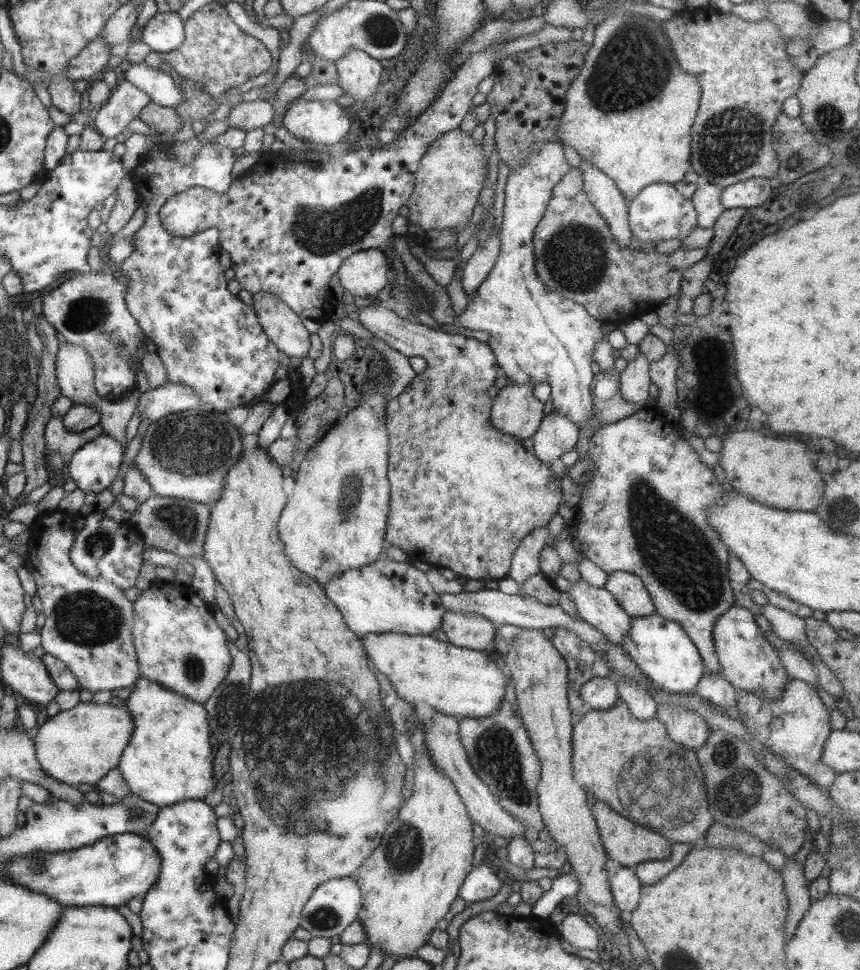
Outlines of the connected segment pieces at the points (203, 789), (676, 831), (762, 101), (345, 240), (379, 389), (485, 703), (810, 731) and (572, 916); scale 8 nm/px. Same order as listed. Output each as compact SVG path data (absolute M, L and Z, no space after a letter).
M140 677L125 700L125 708L133 715L135 728L117 768L122 772L131 793L159 807L172 806L182 800L204 801L209 797L217 788L217 781L213 776L216 751L211 744L204 706L174 691L166 690L148 678Z
M619 699L610 710L592 710L584 714L573 726L572 745L573 778L586 793L594 794L624 818L665 835L673 843L699 844L704 840L708 829L714 824L714 818L697 752L673 742L656 717L650 718L650 721L637 720L626 703Z
M690 10L686 16L681 16L679 13L676 17L670 18L670 20L664 20L664 22L658 23L663 29L665 36L672 47L672 53L674 57L678 58L680 66L692 74L698 76L700 80L700 86L702 86L702 100L700 100L700 110L698 110L698 116L694 120L694 126L692 126L692 148L691 148L691 170L696 172L698 176L706 178L708 183L716 185L719 189L723 190L727 186L732 186L737 182L748 180L754 177L764 177L772 178L776 181L777 172L780 166L780 161L776 157L776 152L774 152L774 135L772 135L772 126L778 118L778 114L783 112L782 104L786 98L794 96L801 85L801 80L803 75L800 71L792 65L788 53L786 53L785 42L782 37L780 37L778 26L770 20L765 18L756 22L750 22L740 18L739 16L716 12L716 10Z
M514 39L502 40L498 44L490 44L484 52L479 52L478 55L469 57L467 61L462 63L462 66L456 70L456 75L450 78L443 88L443 91L439 94L439 97L428 108L420 114L420 117L416 119L416 122L410 125L409 128L402 131L398 138L389 145L379 145L374 148L360 148L356 152L350 152L348 156L336 157L332 162L326 162L326 164L316 164L316 170L314 170L314 164L294 164L290 160L284 162L284 168L282 168L282 162L268 162L268 184L266 184L266 164L258 166L254 170L252 176L244 176L242 178L236 178L230 183L230 188L224 194L218 194L217 192L203 189L202 187L195 186L190 187L188 190L175 194L170 197L160 209L159 216L162 220L162 227L169 233L176 237L186 237L188 235L198 235L199 232L207 231L210 228L215 228L219 231L221 240L221 250L226 250L230 257L232 257L232 270L236 273L234 279L238 280L242 289L246 289L252 295L258 292L266 292L274 294L275 297L279 297L282 303L286 304L294 313L299 314L303 318L312 320L326 320L334 312L334 308L338 306L340 301L335 298L332 290L330 290L330 279L334 274L338 273L343 261L349 258L352 254L359 252L360 250L378 249L382 247L382 244L386 245L390 243L390 237L393 237L392 224L394 218L400 215L400 208L407 204L410 195L413 193L415 187L415 174L418 167L421 164L423 154L428 150L429 144L434 142L434 139L438 138L441 134L450 132L458 128L464 120L464 117L474 107L472 105L472 98L478 94L478 85L487 76L494 71L494 65L497 65L497 61L494 60L494 53L502 49L502 45L506 45L508 41Z
M385 364L374 392L370 392L356 408L340 416L338 422L324 434L324 438L310 448L296 475L292 496L278 521L278 534L290 564L302 570L306 576L310 574L310 578L322 586L346 570L360 569L361 566L380 560L383 558L381 553L387 547L385 538L391 486L388 480L390 436L386 430L388 400L385 396L391 383L389 374L389 366Z
M366 634L361 640L367 649L368 658L373 660L376 668L394 685L398 696L411 705L426 702L439 714L452 718L460 715L476 719L494 715L501 708L508 682L505 673L496 665L496 660L490 660L484 651L454 646L450 642L439 641L426 634Z
M796 678L786 682L782 694L774 700L762 698L759 693L738 690L738 709L744 713L740 722L749 729L753 738L765 748L772 750L791 769L809 777L817 786L826 790L830 787L838 774L831 770L824 761L822 754L828 736L833 732L830 725L830 712L818 693L808 682Z
M570 912L556 928L560 936L576 949L598 950L598 933L578 913Z

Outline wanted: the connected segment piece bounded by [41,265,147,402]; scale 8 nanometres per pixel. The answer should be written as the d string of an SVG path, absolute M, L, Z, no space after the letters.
M104 265L98 272L78 274L41 296L42 316L54 326L63 342L76 344L88 352L94 366L98 396L110 402L126 398L136 388L137 380L135 364L120 355L114 340L124 344L128 352L136 352L138 346L147 341L142 327L128 311L124 299L127 290L124 279L122 275L116 278L114 272Z

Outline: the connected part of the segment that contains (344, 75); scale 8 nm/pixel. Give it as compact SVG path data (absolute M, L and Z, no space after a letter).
M350 49L350 53L335 62L338 78L337 83L344 89L344 95L350 94L355 102L360 100L363 107L373 100L380 78L382 65L368 54Z

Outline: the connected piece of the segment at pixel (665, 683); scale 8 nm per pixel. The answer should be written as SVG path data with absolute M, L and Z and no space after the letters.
M657 613L644 618L631 617L630 630L619 644L626 655L634 660L634 664L638 665L642 674L663 691L674 694L693 692L704 676L703 658L687 632L677 622L666 620Z

